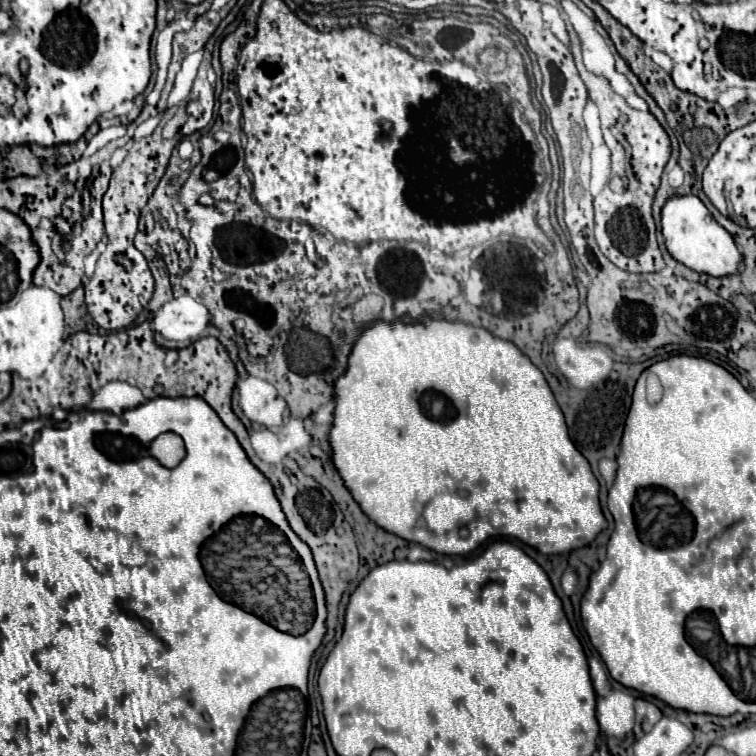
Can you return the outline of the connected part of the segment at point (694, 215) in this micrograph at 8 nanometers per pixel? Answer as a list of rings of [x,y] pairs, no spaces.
[[[672,195],[662,207],[660,225],[668,253],[682,265],[712,277],[722,277],[738,271],[742,255],[736,249],[732,235],[714,221],[706,205],[696,195]]]

